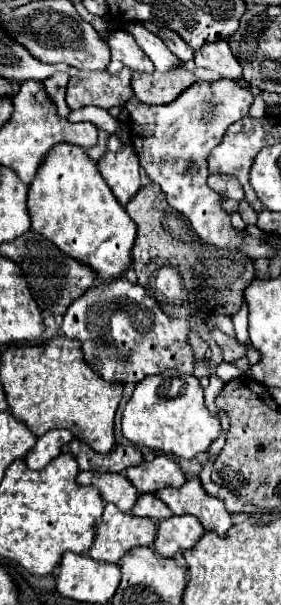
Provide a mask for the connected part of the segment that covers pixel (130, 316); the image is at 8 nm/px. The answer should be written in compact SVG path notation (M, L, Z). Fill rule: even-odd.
M118 278L108 286L90 288L82 298L74 300L64 314L62 332L68 338L80 340L86 364L106 382L138 384L168 368L182 370L184 374L194 372L194 356L188 344L188 322L182 318L168 318L140 284L130 284L126 278ZM100 302L110 302L110 308L114 308L112 302L138 302L138 308L110 310L102 308ZM100 332L110 332L110 338L102 340Z

